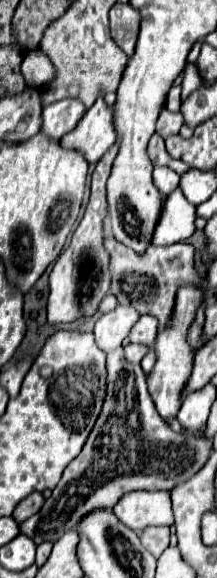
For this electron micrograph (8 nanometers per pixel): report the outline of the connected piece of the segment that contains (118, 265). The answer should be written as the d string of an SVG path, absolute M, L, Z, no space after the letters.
M107 238L105 242L109 254L111 254L111 294L117 296L119 304L123 306L135 306L141 314L151 314L159 320L159 332L163 326L167 326L167 318L171 316L171 306L175 302L175 290L183 282L195 282L199 278L195 270L195 248L187 242L177 242L171 246L151 246L147 248L147 254L137 256L127 246L115 242L113 238Z

